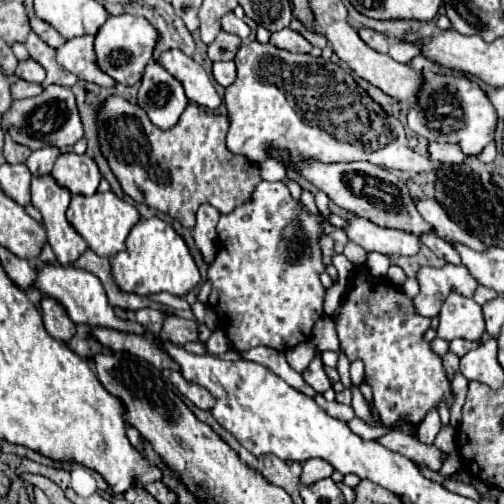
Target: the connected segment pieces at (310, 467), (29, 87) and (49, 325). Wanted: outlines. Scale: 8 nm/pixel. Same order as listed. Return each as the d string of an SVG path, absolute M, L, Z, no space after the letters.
M308 459L302 463L302 485L312 485L324 477L330 477L334 471L334 467L328 461L322 459Z
M18 79L18 81L14 83L14 87L12 87L12 97L14 97L14 99L36 97L38 93L42 93L42 85L40 85L40 83L34 85L34 83L30 83L30 81L22 81L22 79Z
M42 297L40 307L42 307L42 319L44 319L46 331L54 339L68 341L74 335L76 325L70 321L70 317L66 317L66 309L62 309L62 305L54 301L54 297Z

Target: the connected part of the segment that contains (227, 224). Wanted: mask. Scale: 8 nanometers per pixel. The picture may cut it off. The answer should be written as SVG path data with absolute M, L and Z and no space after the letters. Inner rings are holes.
M260 181L250 197L250 201L238 205L238 209L220 215L218 221L218 253L208 269L208 279L212 281L210 307L218 315L218 325L228 335L230 343L238 351L252 347L272 347L278 351L288 351L302 341L312 337L314 323L324 315L324 287L320 283L320 273L324 271L322 253L318 247L318 237L322 227L306 207L292 199L286 183Z

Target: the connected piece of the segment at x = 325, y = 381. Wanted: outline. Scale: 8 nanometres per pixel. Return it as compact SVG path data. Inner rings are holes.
M314 357L312 363L306 367L306 371L304 371L302 375L304 375L306 383L310 383L310 385L314 387L314 391L324 393L326 389L332 387L332 385L330 385L330 379L328 379L328 375L326 375L326 371L324 371L324 363L322 363L320 357Z

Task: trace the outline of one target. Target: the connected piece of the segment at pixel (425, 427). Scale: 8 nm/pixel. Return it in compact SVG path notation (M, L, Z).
M432 409L432 411L424 417L424 423L418 427L418 439L424 441L424 443L428 445L432 444L434 442L434 437L436 437L436 433L438 433L436 423L442 425L442 423L440 423L440 417L438 417L438 411Z

